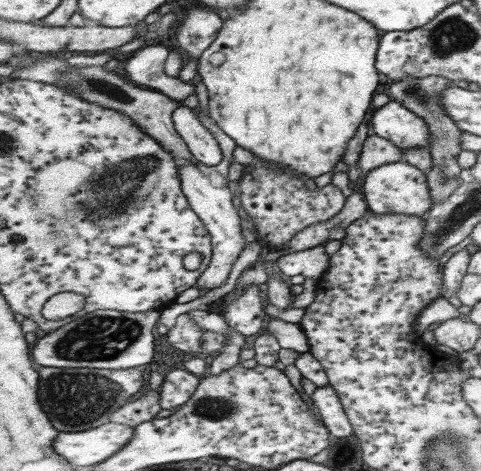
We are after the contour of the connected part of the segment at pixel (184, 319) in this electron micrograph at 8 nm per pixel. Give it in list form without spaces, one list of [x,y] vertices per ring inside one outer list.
[[[188,312],[178,315],[175,326],[167,333],[167,341],[172,348],[193,354],[203,353],[203,335],[207,329],[199,327]]]

